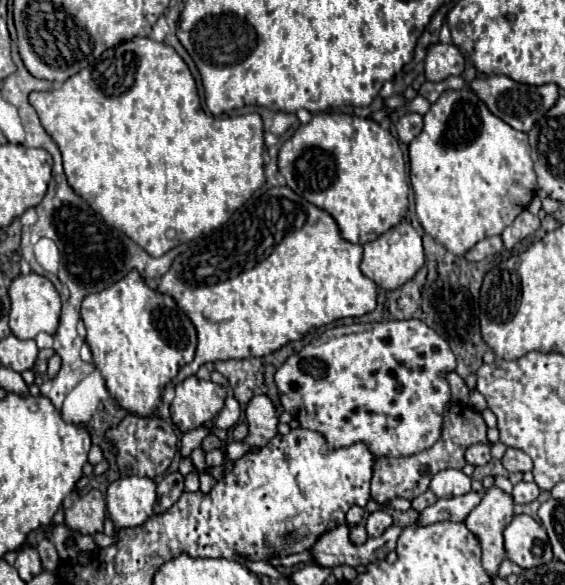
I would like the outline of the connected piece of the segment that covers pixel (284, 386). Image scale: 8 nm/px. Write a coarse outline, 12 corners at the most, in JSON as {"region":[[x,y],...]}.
{"region":[[420,320],[336,326],[274,380],[328,448],[440,438],[456,358]]}

